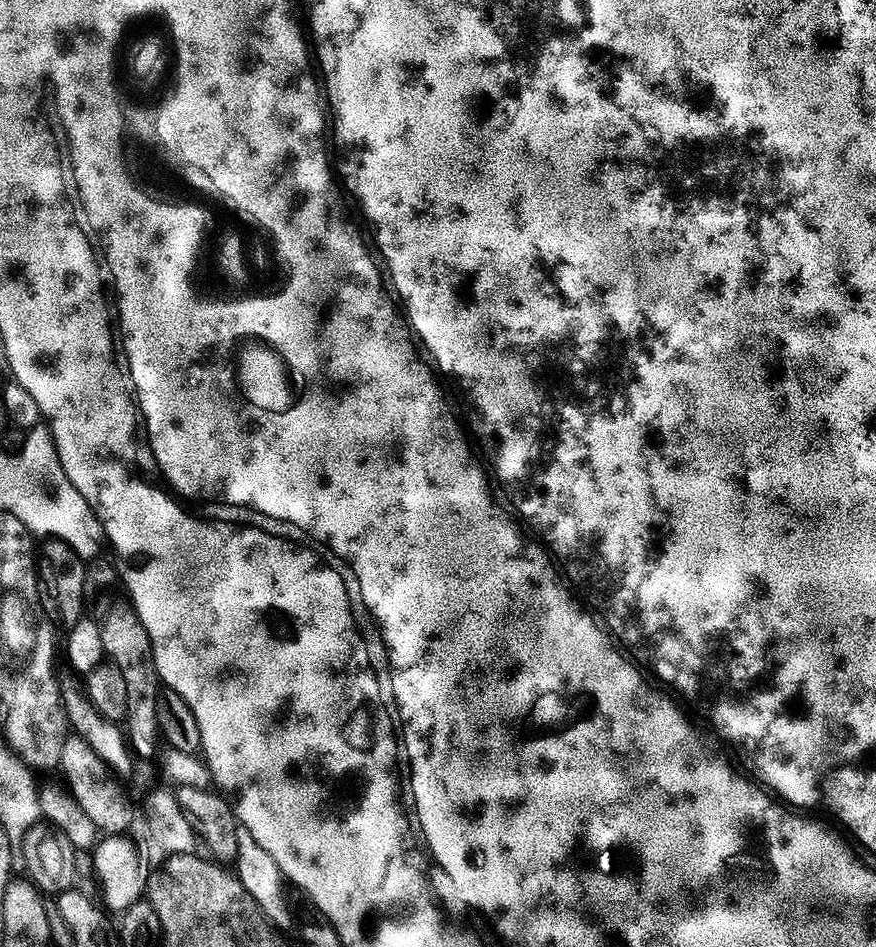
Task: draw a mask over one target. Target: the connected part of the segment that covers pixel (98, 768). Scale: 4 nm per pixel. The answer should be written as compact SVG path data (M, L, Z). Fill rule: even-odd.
M75 734L65 735L58 772L64 775L70 796L76 800L90 821L94 822L97 830L104 834L124 834L129 831L128 827L132 824L132 808L120 789L121 781L113 775L106 762L98 754L94 754L94 750L82 737Z

